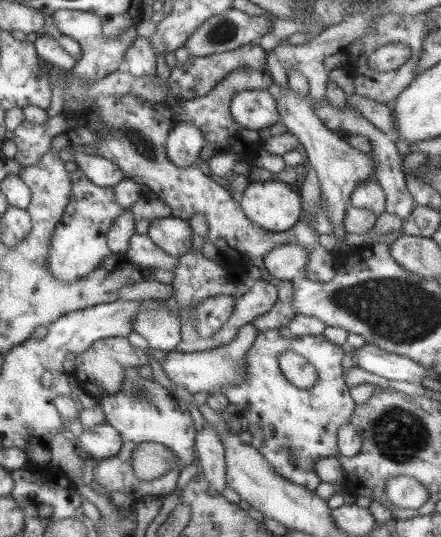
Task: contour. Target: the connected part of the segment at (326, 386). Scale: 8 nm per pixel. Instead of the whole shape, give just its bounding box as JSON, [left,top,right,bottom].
[216,327,358,491]

